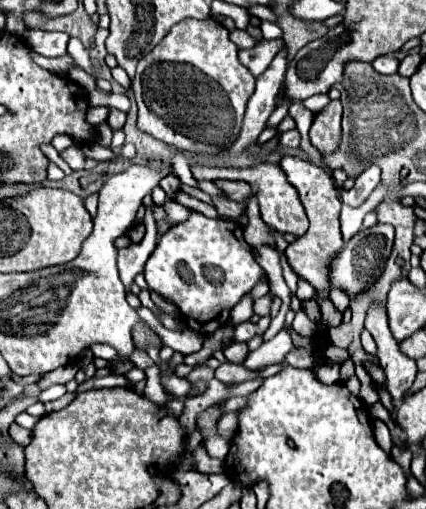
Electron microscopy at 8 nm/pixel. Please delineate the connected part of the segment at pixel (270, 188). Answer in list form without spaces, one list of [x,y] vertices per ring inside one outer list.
[[[258,164],[252,168],[206,168],[206,166],[192,166],[192,174],[196,180],[218,180],[218,178],[226,178],[228,180],[244,180],[248,182],[252,188],[256,188],[256,200],[260,204],[260,216],[262,220],[272,226],[276,232],[280,234],[292,234],[292,236],[302,236],[308,230],[308,216],[306,210],[300,202],[298,190],[288,182],[286,172],[278,166],[278,164]]]

